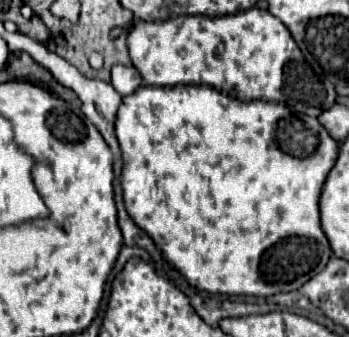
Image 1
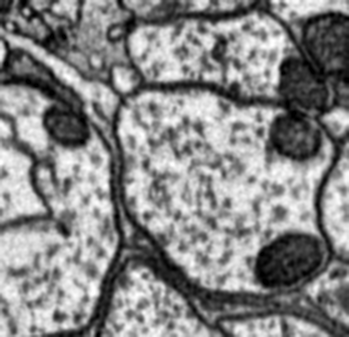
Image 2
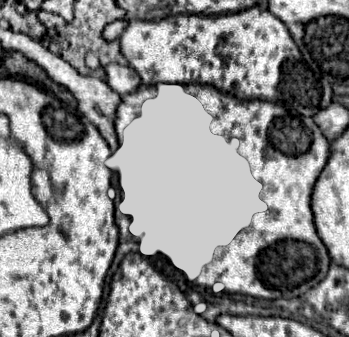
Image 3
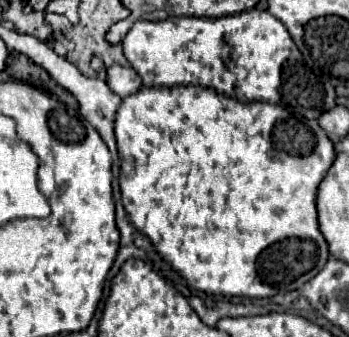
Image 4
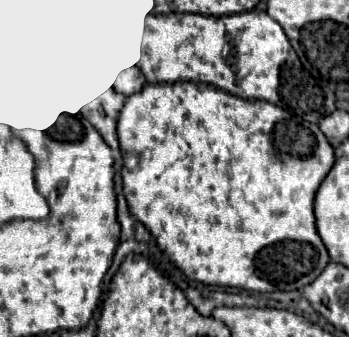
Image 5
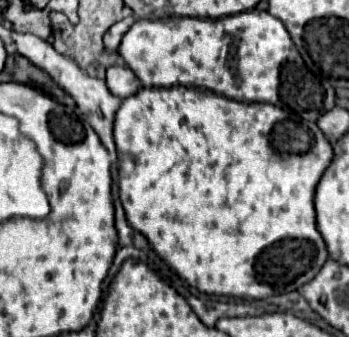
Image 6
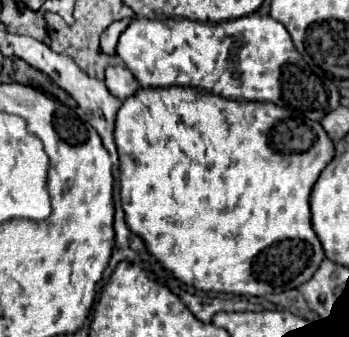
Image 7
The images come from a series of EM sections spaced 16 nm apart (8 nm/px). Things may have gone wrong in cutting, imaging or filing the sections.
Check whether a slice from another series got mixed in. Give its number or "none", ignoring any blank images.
none

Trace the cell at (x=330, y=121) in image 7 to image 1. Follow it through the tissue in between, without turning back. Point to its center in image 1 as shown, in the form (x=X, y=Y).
(x=340, y=120)

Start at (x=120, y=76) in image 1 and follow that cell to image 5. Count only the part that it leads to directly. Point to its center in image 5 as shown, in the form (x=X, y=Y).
(x=127, y=78)

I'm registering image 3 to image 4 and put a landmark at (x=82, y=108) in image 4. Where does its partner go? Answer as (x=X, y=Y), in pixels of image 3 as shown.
(x=79, y=105)

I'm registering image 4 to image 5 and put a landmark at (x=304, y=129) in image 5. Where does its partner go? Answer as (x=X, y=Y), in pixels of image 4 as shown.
(x=303, y=127)

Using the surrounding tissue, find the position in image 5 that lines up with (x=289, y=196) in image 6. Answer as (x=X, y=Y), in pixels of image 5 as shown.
(x=289, y=199)

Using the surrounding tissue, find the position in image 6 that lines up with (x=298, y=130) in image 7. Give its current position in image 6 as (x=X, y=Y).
(x=295, y=132)

